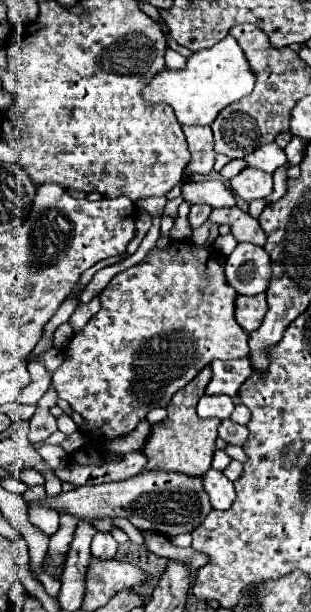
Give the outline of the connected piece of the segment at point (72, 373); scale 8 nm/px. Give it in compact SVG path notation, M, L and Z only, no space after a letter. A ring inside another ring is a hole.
M170 240L168 248L152 248L140 264L112 278L110 286L100 294L100 312L72 336L62 352L62 366L52 374L52 386L58 396L84 418L82 430L86 444L72 452L72 464L100 466L104 462L122 460L122 454L100 446L130 434L156 404L166 408L172 396L194 380L212 360L248 356L248 332L234 318L236 296L238 294L234 294L234 288L230 288L224 276L224 256L214 246L196 246L190 240Z

